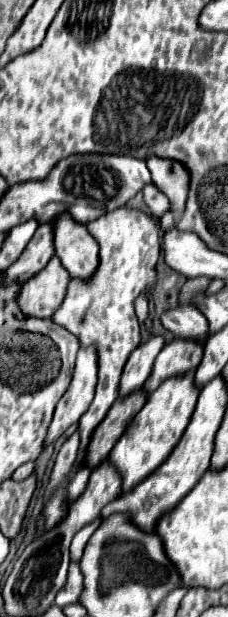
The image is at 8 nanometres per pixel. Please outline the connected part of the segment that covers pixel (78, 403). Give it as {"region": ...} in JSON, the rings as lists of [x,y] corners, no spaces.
{"region":[[[91,347],[81,349],[77,353],[73,381],[55,407],[55,415],[47,429],[45,447],[55,443],[89,409],[95,395],[95,385],[97,385],[97,353]]]}

